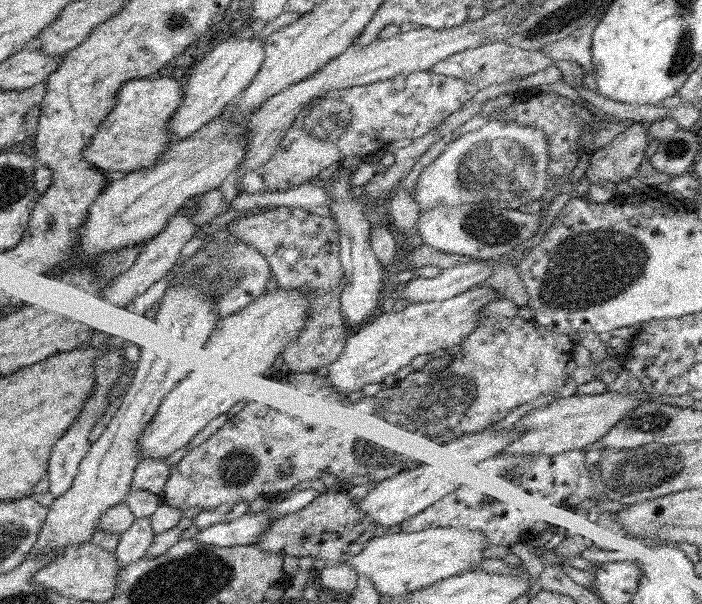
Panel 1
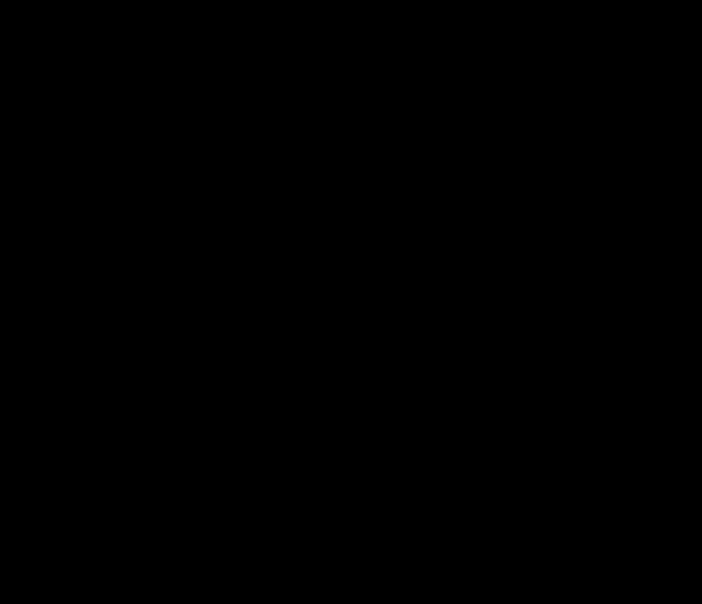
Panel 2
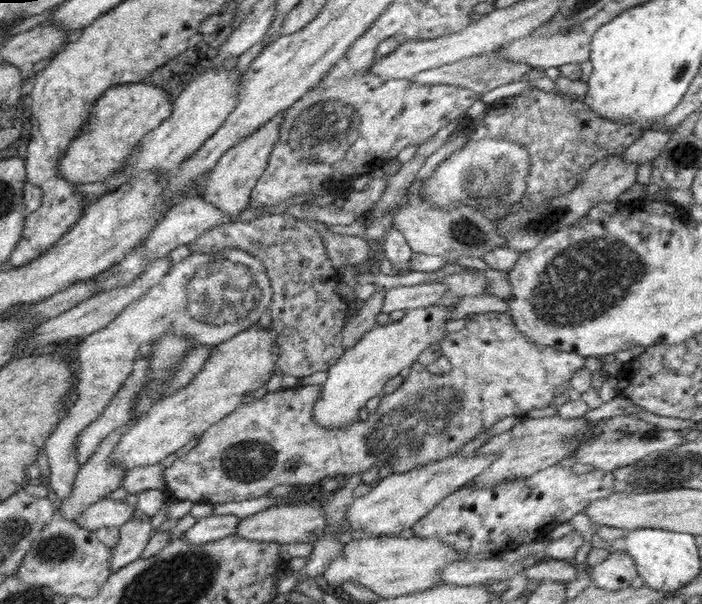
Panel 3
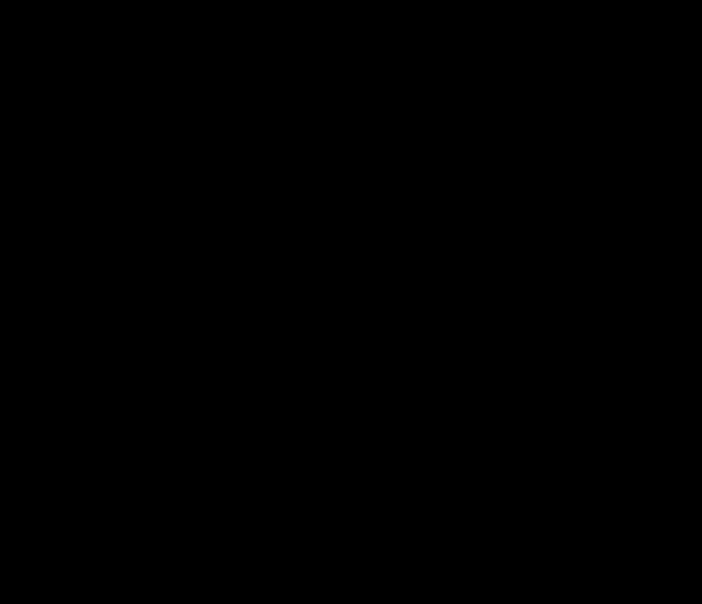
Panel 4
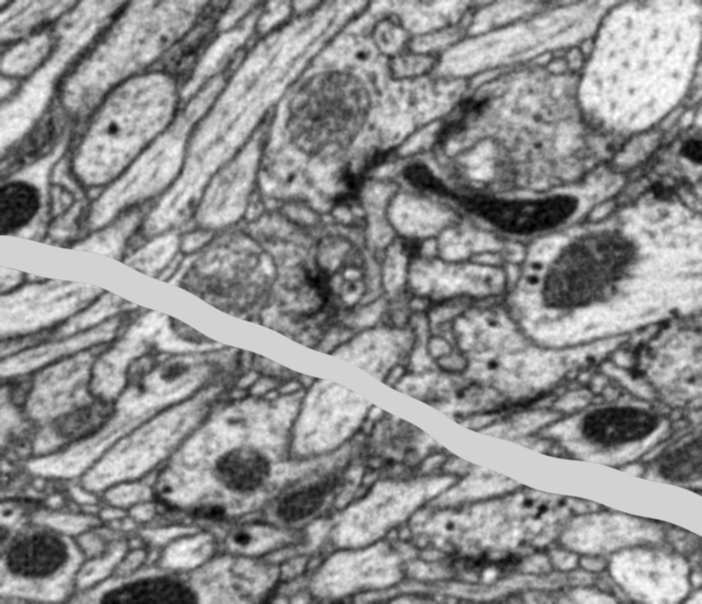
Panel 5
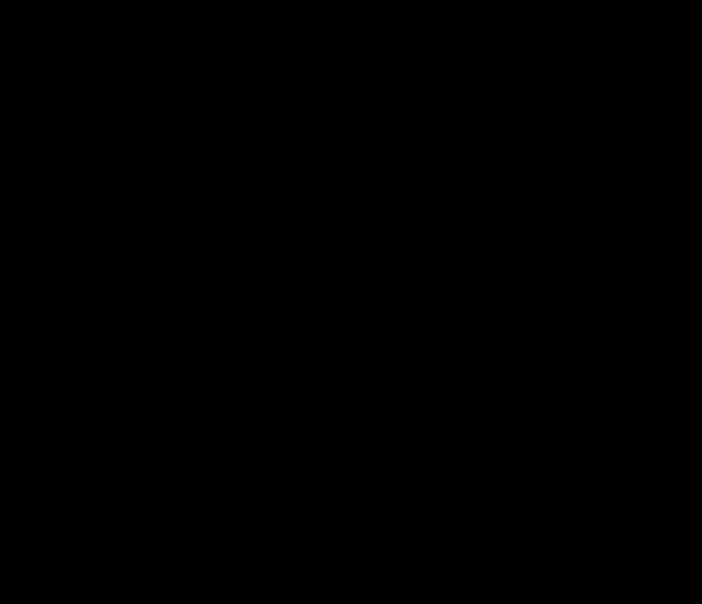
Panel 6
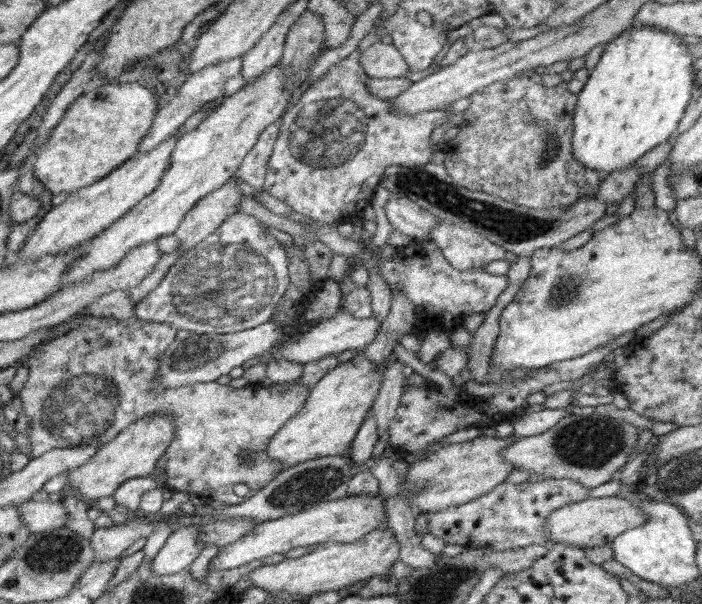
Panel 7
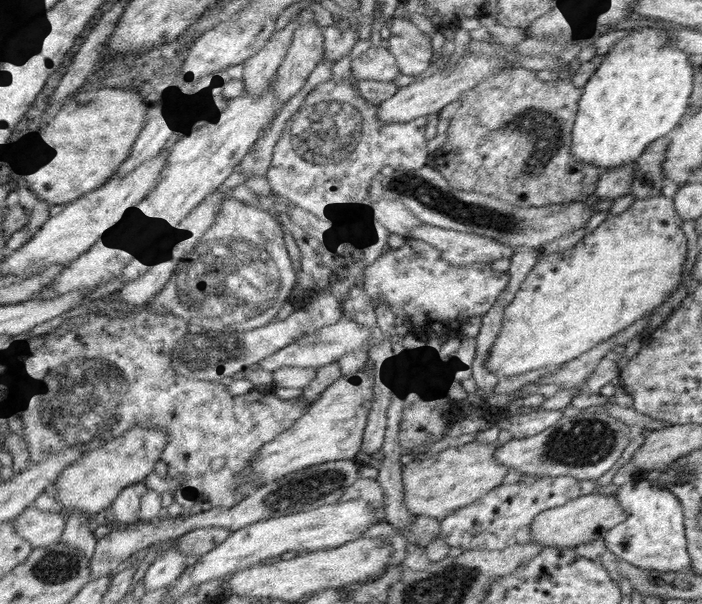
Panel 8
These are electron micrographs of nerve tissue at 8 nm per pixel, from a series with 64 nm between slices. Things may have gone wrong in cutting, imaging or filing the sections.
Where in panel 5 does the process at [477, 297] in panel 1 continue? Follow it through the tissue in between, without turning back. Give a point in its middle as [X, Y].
[336, 407]

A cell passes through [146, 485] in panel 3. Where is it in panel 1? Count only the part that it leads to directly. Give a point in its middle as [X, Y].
[151, 475]

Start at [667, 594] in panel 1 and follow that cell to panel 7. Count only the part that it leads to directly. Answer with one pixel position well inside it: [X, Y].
[662, 552]

